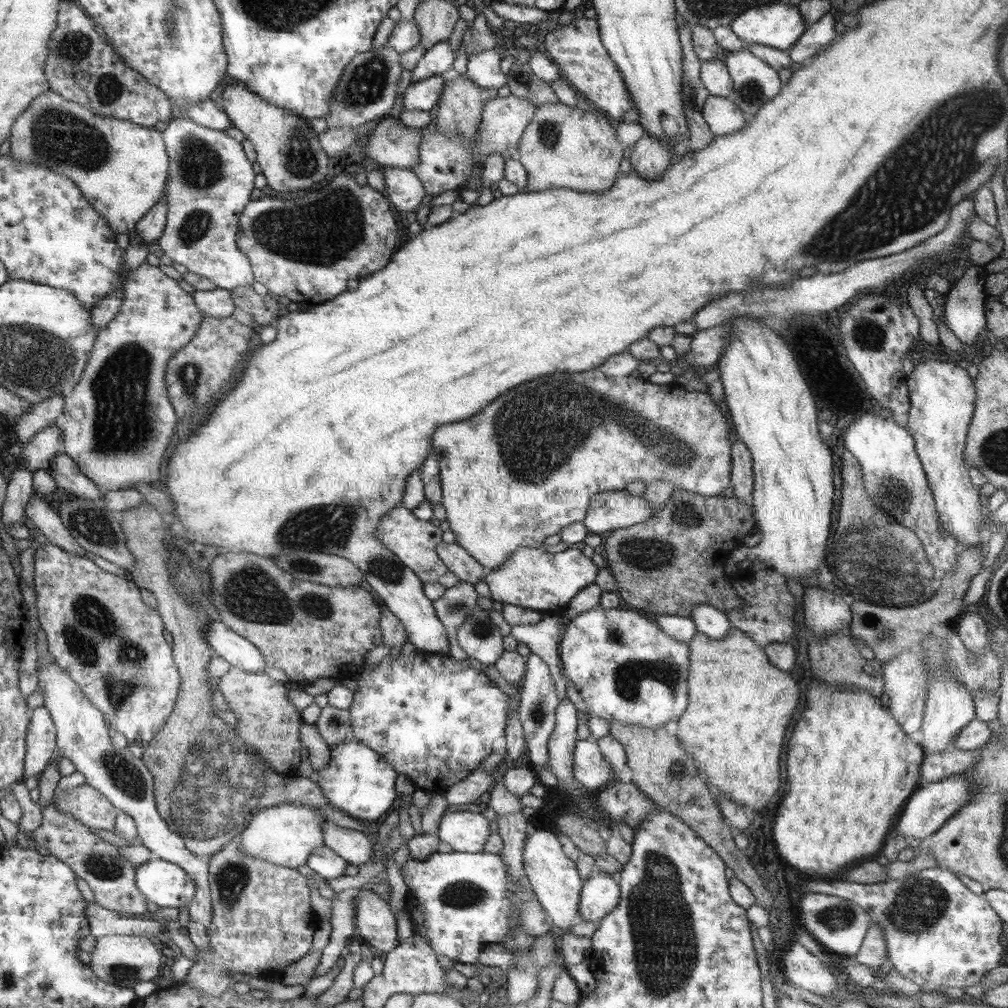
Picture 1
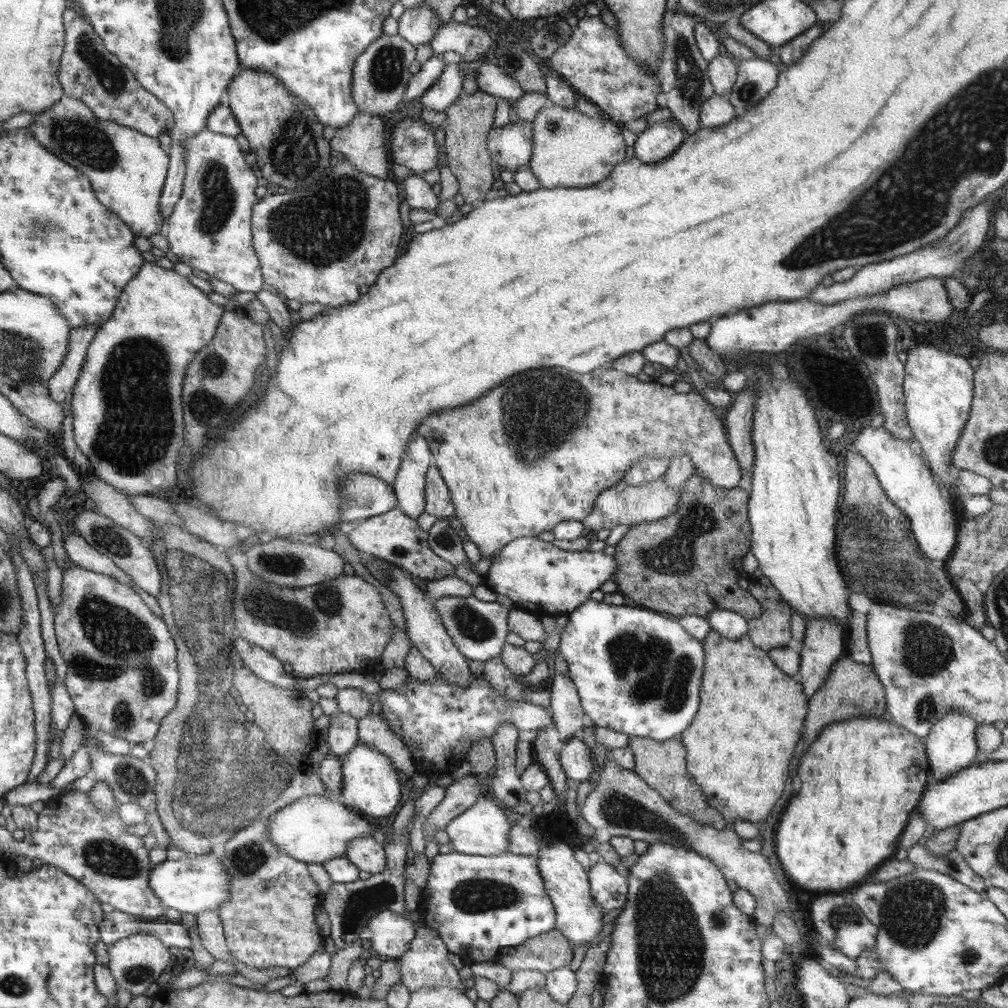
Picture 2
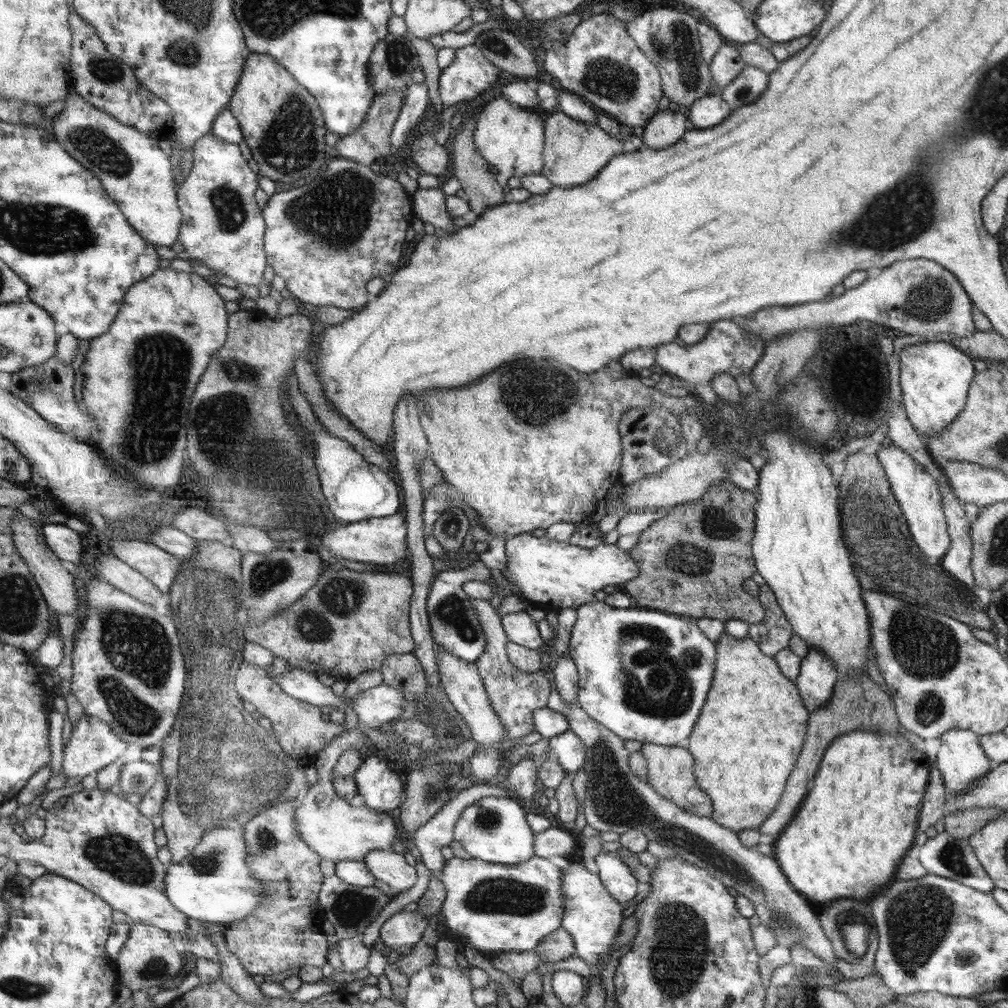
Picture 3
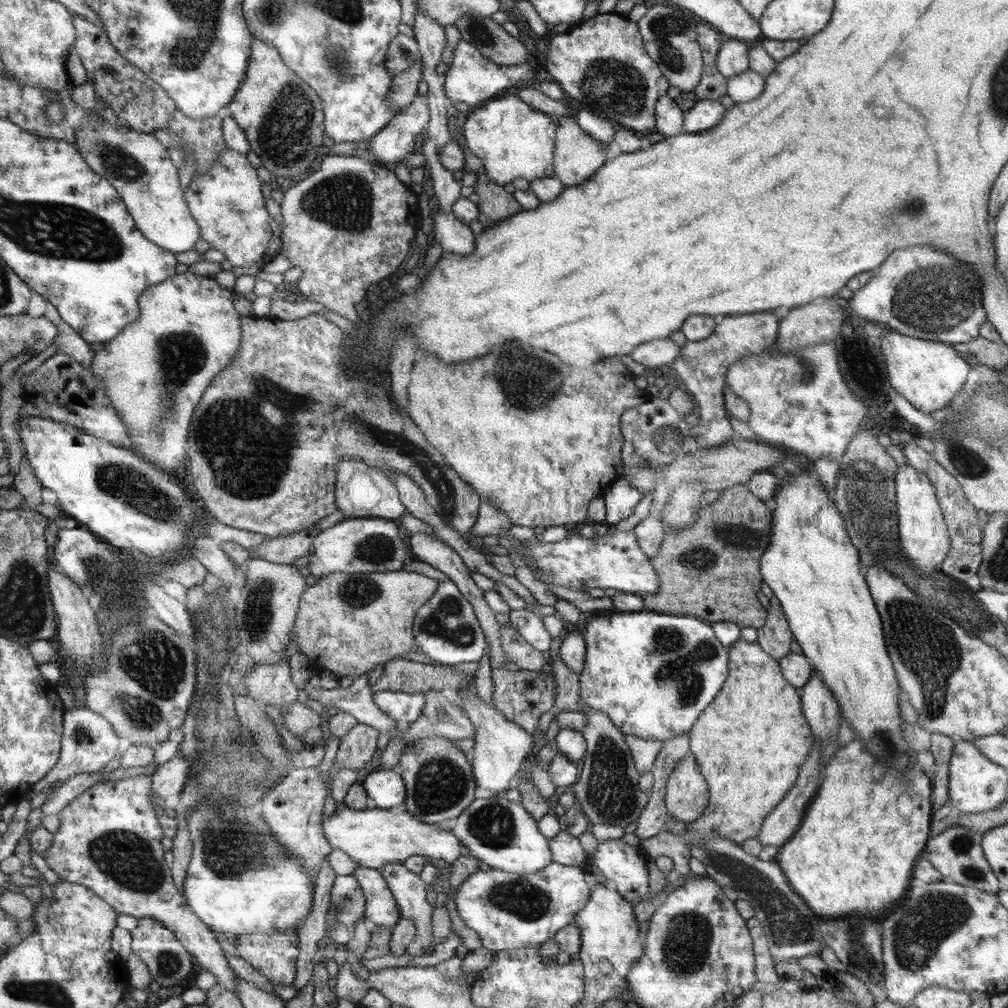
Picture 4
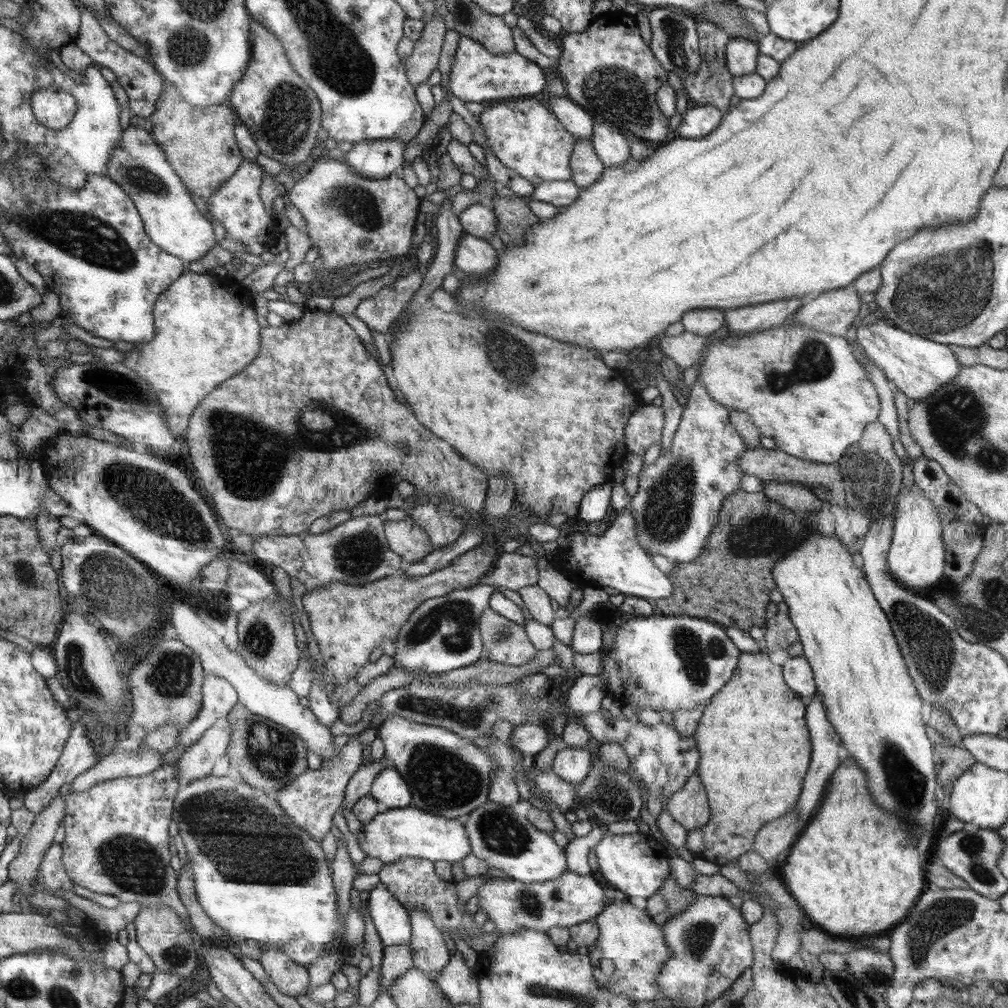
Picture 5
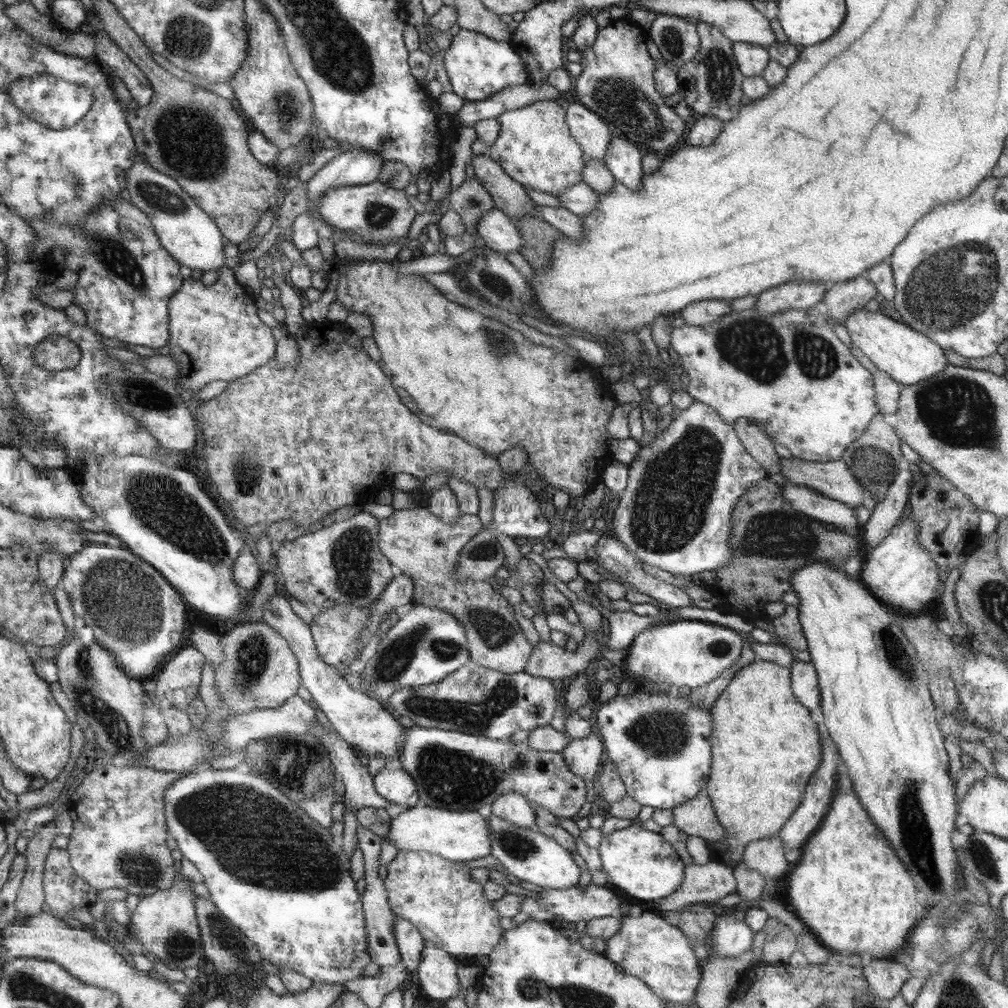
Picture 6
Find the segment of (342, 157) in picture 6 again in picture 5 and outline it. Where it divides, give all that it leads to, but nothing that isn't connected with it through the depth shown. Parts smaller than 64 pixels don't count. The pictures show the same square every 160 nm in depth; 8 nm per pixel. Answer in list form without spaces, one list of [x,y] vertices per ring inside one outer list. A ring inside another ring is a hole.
[[[402,139],[362,141],[346,152],[344,162],[368,178],[387,178],[402,170],[407,145]]]

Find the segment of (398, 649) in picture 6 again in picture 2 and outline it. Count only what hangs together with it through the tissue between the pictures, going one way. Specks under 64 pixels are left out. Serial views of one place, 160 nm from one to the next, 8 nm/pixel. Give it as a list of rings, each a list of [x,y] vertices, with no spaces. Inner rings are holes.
[[[446,596],[433,602],[449,635],[467,659],[486,662],[500,657],[508,644],[508,612],[498,602],[482,602],[474,596]]]

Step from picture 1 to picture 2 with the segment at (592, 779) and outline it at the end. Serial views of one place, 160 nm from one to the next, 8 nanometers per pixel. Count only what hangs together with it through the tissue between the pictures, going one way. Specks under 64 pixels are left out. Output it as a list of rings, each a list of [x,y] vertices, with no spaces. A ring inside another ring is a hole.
[[[580,735],[564,742],[562,751],[559,753],[559,761],[567,777],[578,783],[591,780],[595,775],[591,750],[582,741]]]

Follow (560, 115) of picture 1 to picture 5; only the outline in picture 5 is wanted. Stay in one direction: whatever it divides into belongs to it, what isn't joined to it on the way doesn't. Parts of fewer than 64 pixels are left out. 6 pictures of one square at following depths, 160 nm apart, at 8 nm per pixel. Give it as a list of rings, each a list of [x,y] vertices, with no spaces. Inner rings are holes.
[[[576,140],[569,156],[569,165],[572,167],[571,181],[580,189],[588,188],[600,180],[605,166],[595,153],[591,141]]]

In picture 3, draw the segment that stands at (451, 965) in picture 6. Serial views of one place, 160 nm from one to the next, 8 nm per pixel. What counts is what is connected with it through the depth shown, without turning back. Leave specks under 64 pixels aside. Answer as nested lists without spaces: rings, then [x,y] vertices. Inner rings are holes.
[[[373,850],[363,860],[376,879],[386,882],[395,895],[406,893],[417,881],[415,866],[408,864],[404,855],[390,850]]]

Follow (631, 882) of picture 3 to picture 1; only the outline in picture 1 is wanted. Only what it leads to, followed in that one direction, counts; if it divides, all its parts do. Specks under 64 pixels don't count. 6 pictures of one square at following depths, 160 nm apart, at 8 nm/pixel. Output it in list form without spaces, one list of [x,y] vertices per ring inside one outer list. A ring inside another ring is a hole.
[[[594,870],[581,890],[580,916],[584,922],[598,924],[621,902],[620,883],[606,871]]]

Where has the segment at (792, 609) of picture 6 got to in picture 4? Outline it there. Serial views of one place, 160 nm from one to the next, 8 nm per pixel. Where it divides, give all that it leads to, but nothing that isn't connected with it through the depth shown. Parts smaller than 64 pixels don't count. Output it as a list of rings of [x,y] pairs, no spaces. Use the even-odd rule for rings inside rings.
[[[770,596],[770,606],[768,606],[769,621],[762,628],[757,629],[757,643],[762,650],[767,651],[778,661],[782,656],[790,654],[792,648],[793,631],[790,630],[789,621],[785,618],[781,604],[774,596]]]

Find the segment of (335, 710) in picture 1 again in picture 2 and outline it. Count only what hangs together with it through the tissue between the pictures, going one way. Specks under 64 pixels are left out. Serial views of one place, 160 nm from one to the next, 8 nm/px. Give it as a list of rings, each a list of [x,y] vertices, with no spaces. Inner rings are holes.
[[[340,711],[330,715],[326,742],[329,752],[342,758],[360,742],[358,719]]]

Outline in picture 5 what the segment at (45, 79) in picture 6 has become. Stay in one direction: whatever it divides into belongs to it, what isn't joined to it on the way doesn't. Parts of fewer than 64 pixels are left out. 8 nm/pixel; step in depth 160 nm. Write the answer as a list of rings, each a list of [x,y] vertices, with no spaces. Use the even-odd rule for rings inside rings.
[[[48,86],[38,89],[30,98],[36,118],[51,130],[64,130],[76,117],[78,102],[70,92]]]

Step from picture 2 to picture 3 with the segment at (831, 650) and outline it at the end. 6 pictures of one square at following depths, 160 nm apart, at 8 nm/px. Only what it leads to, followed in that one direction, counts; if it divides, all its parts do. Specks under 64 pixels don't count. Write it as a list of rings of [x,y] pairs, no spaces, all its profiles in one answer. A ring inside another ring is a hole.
[[[814,647],[801,660],[800,674],[795,683],[801,690],[805,705],[813,710],[821,709],[833,695],[834,686],[840,681],[836,665],[831,658],[825,657],[823,652]]]

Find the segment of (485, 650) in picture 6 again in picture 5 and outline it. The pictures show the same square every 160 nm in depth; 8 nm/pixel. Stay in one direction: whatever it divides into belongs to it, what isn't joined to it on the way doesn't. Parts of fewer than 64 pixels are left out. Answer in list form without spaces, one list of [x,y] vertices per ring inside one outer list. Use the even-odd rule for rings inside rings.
[[[409,515],[404,520],[385,521],[385,536],[394,554],[410,564],[422,561],[436,550],[428,530]],[[490,608],[486,609],[485,613],[482,614],[480,629],[481,637],[484,639],[484,647],[490,652],[490,661],[515,667],[532,662],[537,656],[538,650],[530,642],[525,628],[517,622],[504,618],[504,616]]]

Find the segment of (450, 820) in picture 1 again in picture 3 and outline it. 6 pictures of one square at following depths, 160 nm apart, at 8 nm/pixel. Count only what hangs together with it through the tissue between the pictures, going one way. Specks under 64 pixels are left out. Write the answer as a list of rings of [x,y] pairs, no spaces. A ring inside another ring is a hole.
[[[484,797],[464,809],[454,827],[454,840],[472,856],[486,862],[520,864],[535,855],[533,834],[526,823],[526,810],[515,797]]]

